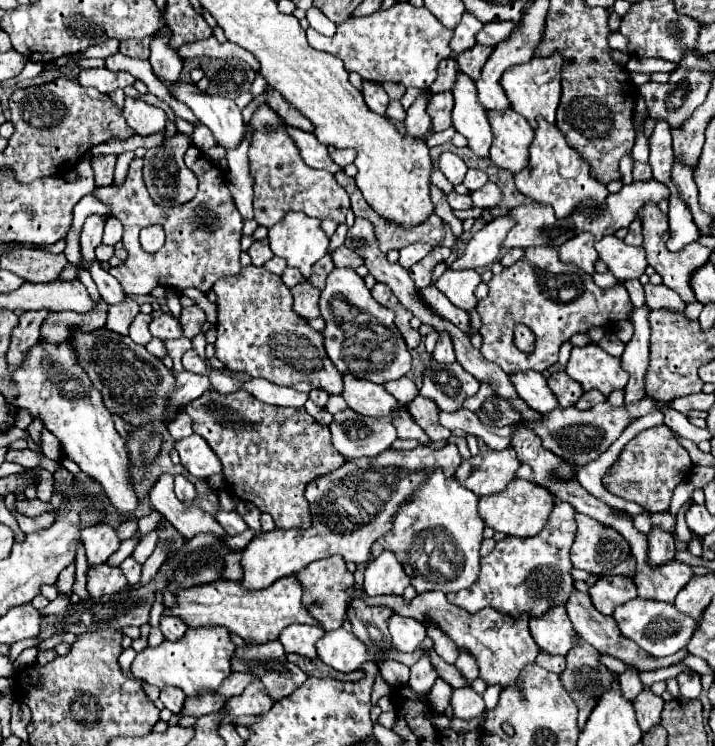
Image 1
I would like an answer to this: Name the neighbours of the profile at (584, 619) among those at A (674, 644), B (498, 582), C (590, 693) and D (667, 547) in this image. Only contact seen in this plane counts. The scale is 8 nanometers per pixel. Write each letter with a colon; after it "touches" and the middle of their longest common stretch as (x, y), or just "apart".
A: touches (640, 646)
B: touches (569, 596)
C: touches (587, 642)
D: apart

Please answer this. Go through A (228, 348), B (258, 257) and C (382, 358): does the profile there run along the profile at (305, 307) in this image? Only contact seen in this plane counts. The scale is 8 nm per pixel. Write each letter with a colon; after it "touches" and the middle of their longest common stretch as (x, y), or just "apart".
A: touches (292, 306)
B: apart
C: touches (318, 303)

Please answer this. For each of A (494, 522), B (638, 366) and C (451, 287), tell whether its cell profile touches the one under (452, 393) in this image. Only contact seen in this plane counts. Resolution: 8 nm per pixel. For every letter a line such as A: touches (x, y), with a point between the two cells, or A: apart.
A: apart
B: apart
C: apart

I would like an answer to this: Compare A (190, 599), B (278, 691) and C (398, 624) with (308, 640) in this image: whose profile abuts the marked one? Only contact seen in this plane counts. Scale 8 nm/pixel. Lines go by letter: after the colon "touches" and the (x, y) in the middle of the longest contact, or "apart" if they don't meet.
A: touches (298, 623)
B: touches (283, 646)
C: apart

